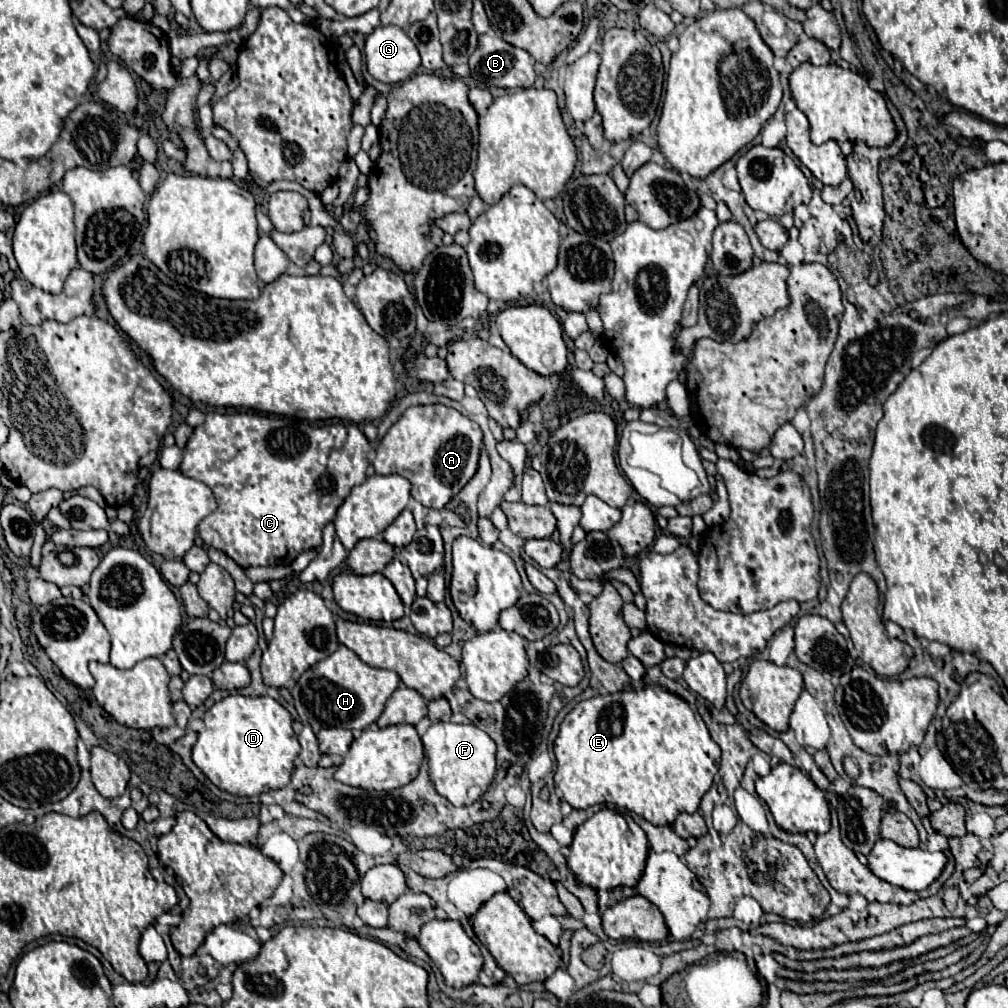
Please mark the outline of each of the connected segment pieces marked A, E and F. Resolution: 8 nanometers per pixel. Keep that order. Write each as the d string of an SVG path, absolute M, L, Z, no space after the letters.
M411 406L405 410L405 414L399 418L397 424L389 428L385 438L379 442L375 450L373 468L377 474L399 474L407 478L413 486L411 496L421 502L427 508L443 508L475 474L479 452L483 446L483 434L481 428L461 412L447 408L447 406Z
M659 684L581 700L563 718L553 750L557 756L554 783L571 808L585 810L595 804L627 808L655 826L671 826L681 812L693 814L699 810L703 794L713 786L721 758L721 748L709 736L699 712Z
M449 720L435 722L423 734L423 748L429 760L429 776L435 784L435 790L445 796L453 806L471 804L467 790L471 786L479 786L485 792L495 776L497 746L483 730L473 724L455 724Z

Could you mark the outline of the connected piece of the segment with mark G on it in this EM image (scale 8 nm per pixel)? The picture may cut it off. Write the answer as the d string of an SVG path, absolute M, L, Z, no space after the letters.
M377 26L365 40L365 64L375 80L397 84L419 68L421 58L399 26Z

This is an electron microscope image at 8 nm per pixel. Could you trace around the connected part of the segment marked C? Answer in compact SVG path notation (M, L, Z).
M209 412L205 414L205 422L201 426L193 428L193 434L189 436L187 444L183 446L183 462L179 466L179 472L183 476L195 478L199 482L205 482L217 500L217 510L211 512L209 516L205 516L199 526L197 526L197 536L207 544L213 546L221 552L225 552L227 556L231 556L241 568L249 568L249 566L277 566L277 564L291 564L301 552L307 550L317 550L323 540L321 540L321 532L323 528L333 522L337 508L343 504L343 500L349 496L351 488L357 484L363 484L367 480L367 466L369 466L369 440L365 438L365 434L355 426L355 424L345 424L345 422L335 422L335 424L325 424L325 426L313 426L309 422L301 422L301 420L287 420L287 418L279 418L279 416L265 416L265 414L219 414L219 412Z

